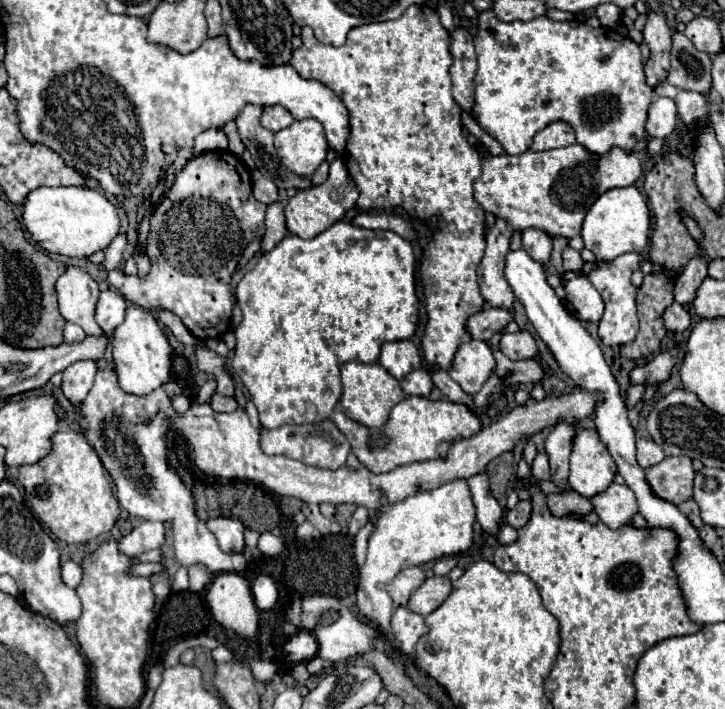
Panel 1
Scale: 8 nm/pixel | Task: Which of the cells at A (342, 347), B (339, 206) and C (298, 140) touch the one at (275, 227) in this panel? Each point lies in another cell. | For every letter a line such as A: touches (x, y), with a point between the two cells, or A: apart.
A: touches (276, 244)
B: touches (285, 219)
C: apart

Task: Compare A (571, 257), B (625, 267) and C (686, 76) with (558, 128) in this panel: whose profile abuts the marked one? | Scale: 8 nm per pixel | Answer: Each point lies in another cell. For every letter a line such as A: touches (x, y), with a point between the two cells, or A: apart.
A: apart
B: apart
C: apart

